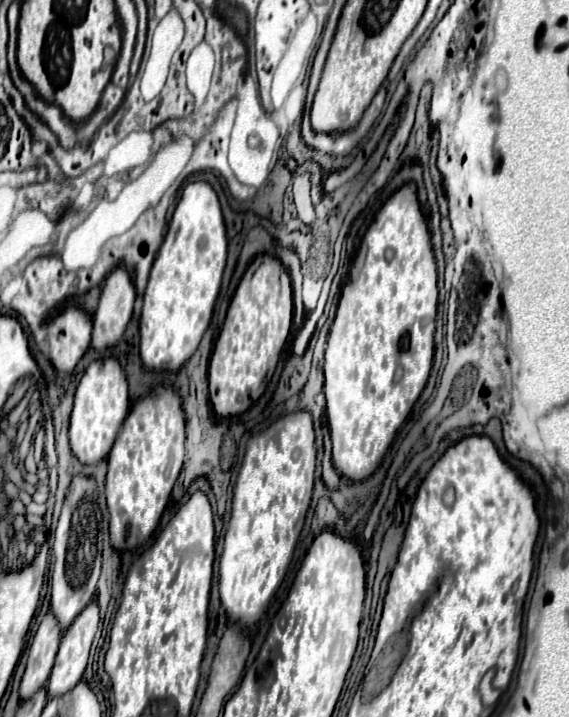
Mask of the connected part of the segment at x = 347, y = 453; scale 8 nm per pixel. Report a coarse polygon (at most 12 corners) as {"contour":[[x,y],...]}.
{"contour":[[416,185],[353,256],[326,341],[332,461],[374,473],[428,381]]}

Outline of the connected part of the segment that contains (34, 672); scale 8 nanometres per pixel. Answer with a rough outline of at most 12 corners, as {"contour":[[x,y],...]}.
{"contour":[[46,613],[30,645],[22,699],[46,685],[60,625]]}

